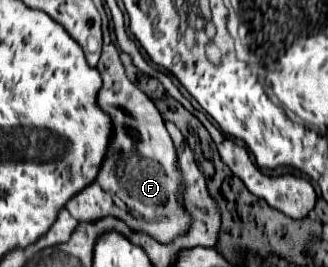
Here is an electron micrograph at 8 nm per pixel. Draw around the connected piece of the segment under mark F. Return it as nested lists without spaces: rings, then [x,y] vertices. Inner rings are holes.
[[[107,28],[99,72],[103,78],[99,106],[103,106],[103,110],[107,110],[115,122],[111,154],[107,156],[107,162],[103,162],[103,170],[99,172],[97,182],[87,186],[79,198],[73,198],[67,204],[67,210],[79,222],[95,222],[107,216],[115,216],[123,220],[133,232],[149,234],[161,244],[171,244],[177,236],[187,234],[191,228],[191,216],[179,200],[183,184],[175,144],[155,104],[127,78]]]

